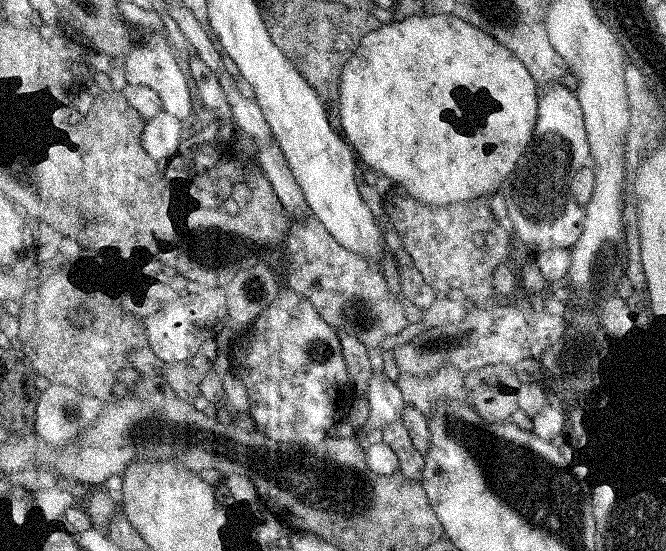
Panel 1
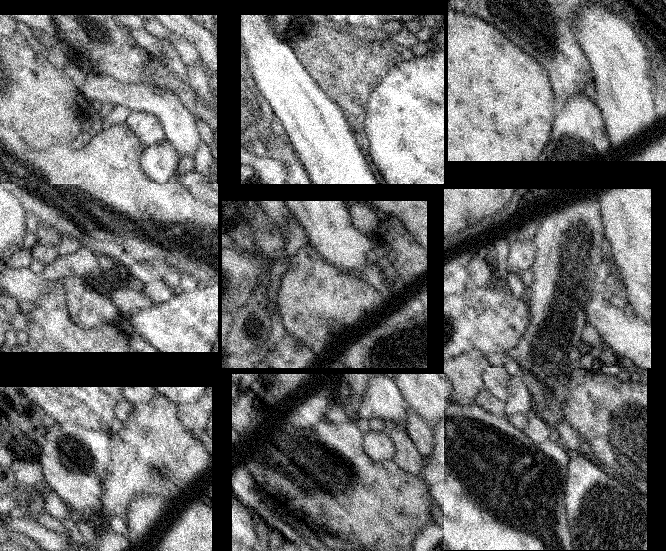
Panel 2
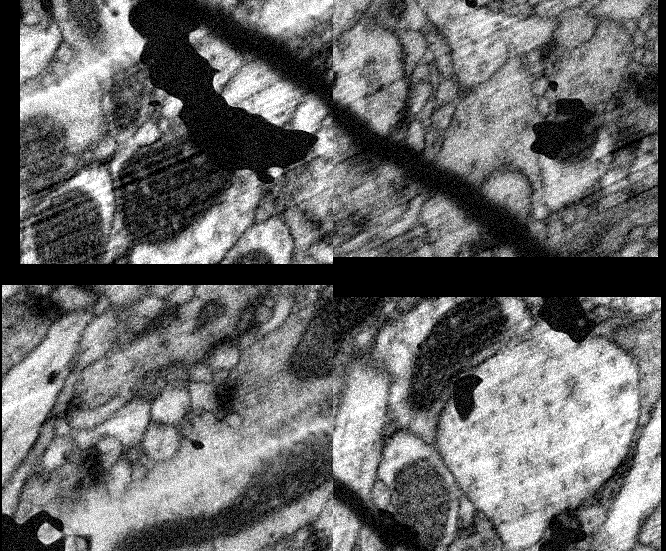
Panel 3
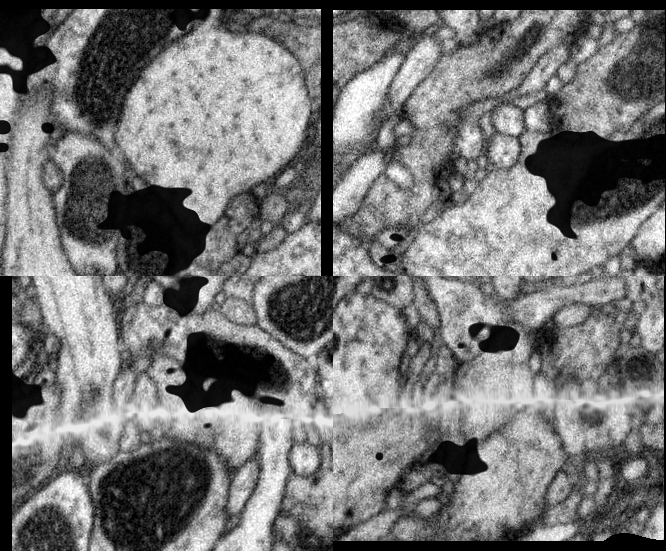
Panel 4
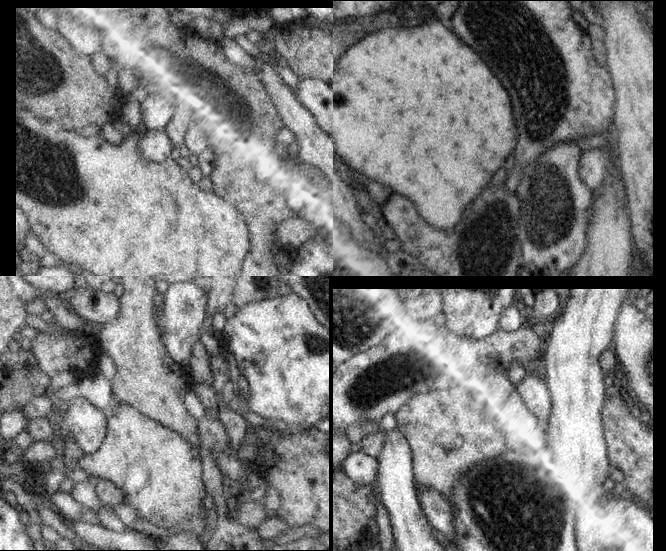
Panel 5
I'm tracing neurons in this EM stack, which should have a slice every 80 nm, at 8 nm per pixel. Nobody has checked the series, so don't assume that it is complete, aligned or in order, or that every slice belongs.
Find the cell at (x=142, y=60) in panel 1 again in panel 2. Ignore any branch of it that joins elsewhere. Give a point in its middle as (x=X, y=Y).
(x=179, y=125)

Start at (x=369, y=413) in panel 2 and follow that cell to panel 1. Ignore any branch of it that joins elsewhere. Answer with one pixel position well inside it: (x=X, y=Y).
(x=385, y=403)

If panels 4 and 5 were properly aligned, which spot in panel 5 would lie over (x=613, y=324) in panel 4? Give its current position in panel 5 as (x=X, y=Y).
(x=28, y=325)

